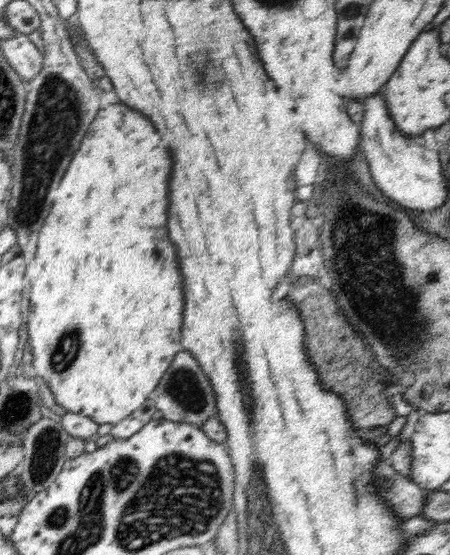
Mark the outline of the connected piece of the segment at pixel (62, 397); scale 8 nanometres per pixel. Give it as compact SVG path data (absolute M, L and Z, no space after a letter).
M122 103L109 105L99 110L91 122L87 135L83 137L77 152L71 158L69 169L65 170L61 181L61 197L53 201L49 215L40 229L33 261L27 267L29 279L29 301L27 304L26 328L29 354L31 354L31 373L47 386L55 406L61 407L65 414L85 416L95 426L118 425L130 417L148 400L151 392L158 387L163 375L177 353L184 352L180 338L183 311L182 281L179 273L176 251L169 241L167 223L167 177L169 177L169 157L165 149L155 147L159 141L151 123L139 115L131 113Z

